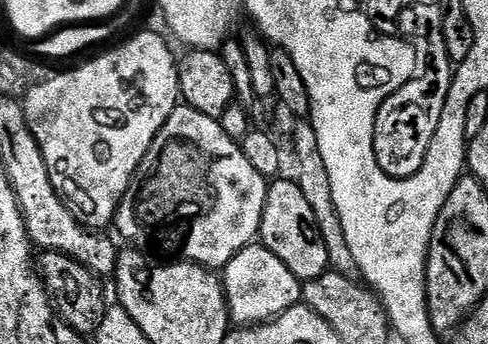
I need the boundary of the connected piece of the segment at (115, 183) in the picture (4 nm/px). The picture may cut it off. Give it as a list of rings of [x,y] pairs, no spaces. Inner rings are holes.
[[[54,76],[37,83],[22,99],[25,120],[45,156],[56,192],[78,222],[96,232],[114,223],[141,160],[180,102],[179,82],[59,82]]]

